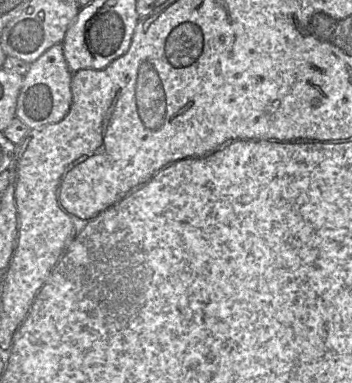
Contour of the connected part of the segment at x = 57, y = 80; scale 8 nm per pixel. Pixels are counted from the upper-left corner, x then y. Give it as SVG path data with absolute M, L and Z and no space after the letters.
M62 43L46 50L29 65L29 69L23 77L22 87L17 98L16 117L22 120L29 129L61 121L71 108L73 73L65 59Z

